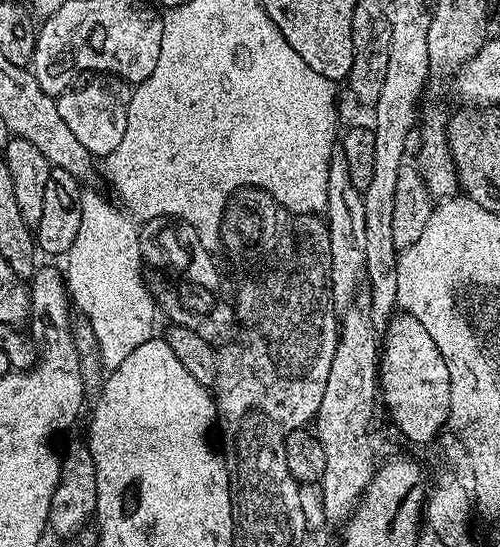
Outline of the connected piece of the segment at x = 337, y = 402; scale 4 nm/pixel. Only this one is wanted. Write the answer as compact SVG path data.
M362 291L354 298L353 305L341 310L332 371L328 371L324 399L320 399L318 414L312 422L312 432L320 439L320 447L324 447L324 475L320 484L324 493L324 515L330 523L345 522L354 513L374 477L376 460L374 445L370 442L370 424L374 421L374 404L377 406L380 401L380 343L374 336L370 295Z

